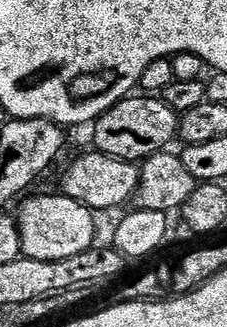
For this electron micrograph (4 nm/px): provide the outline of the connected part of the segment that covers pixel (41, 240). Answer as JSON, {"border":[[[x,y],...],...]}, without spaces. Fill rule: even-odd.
{"border":[[[63,195],[57,197],[32,197],[19,202],[20,251],[30,259],[70,259],[82,251],[93,248],[96,241],[96,221],[93,210]],[[25,200],[25,201],[24,201]],[[24,201],[24,202],[23,202]]]}

